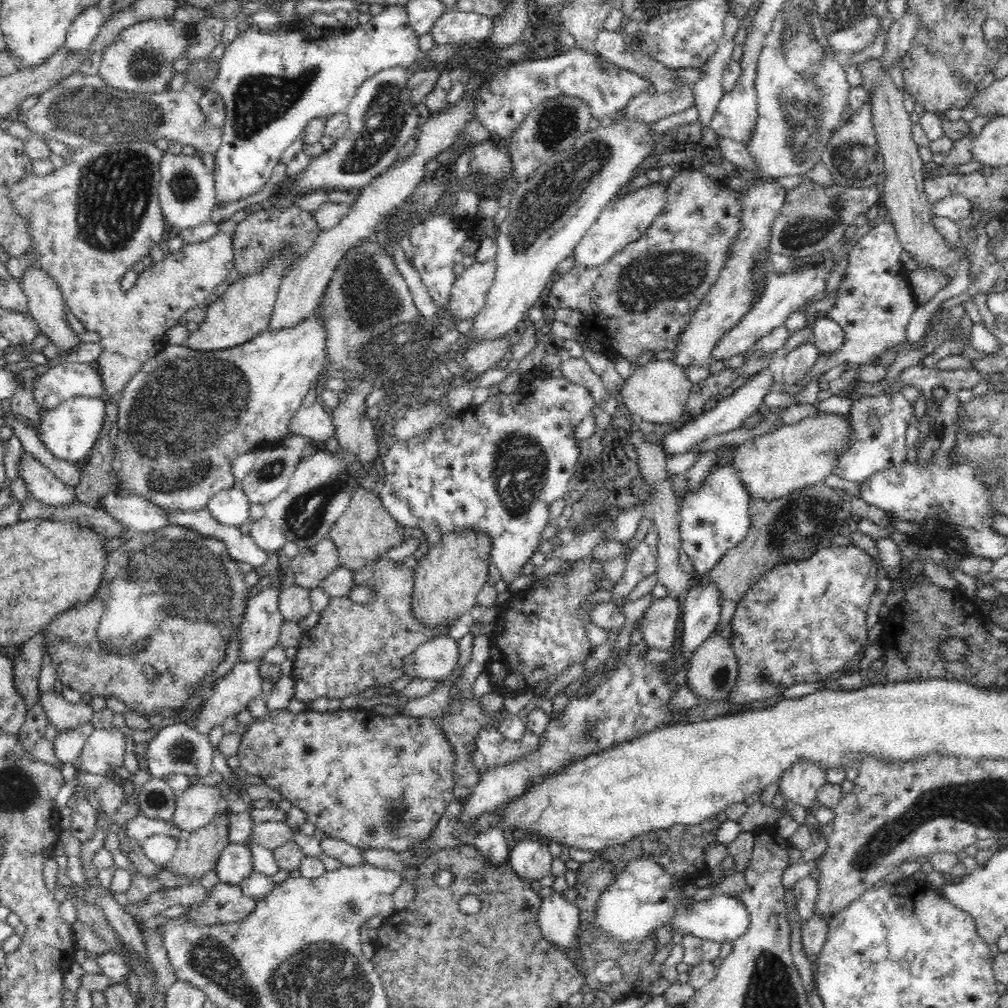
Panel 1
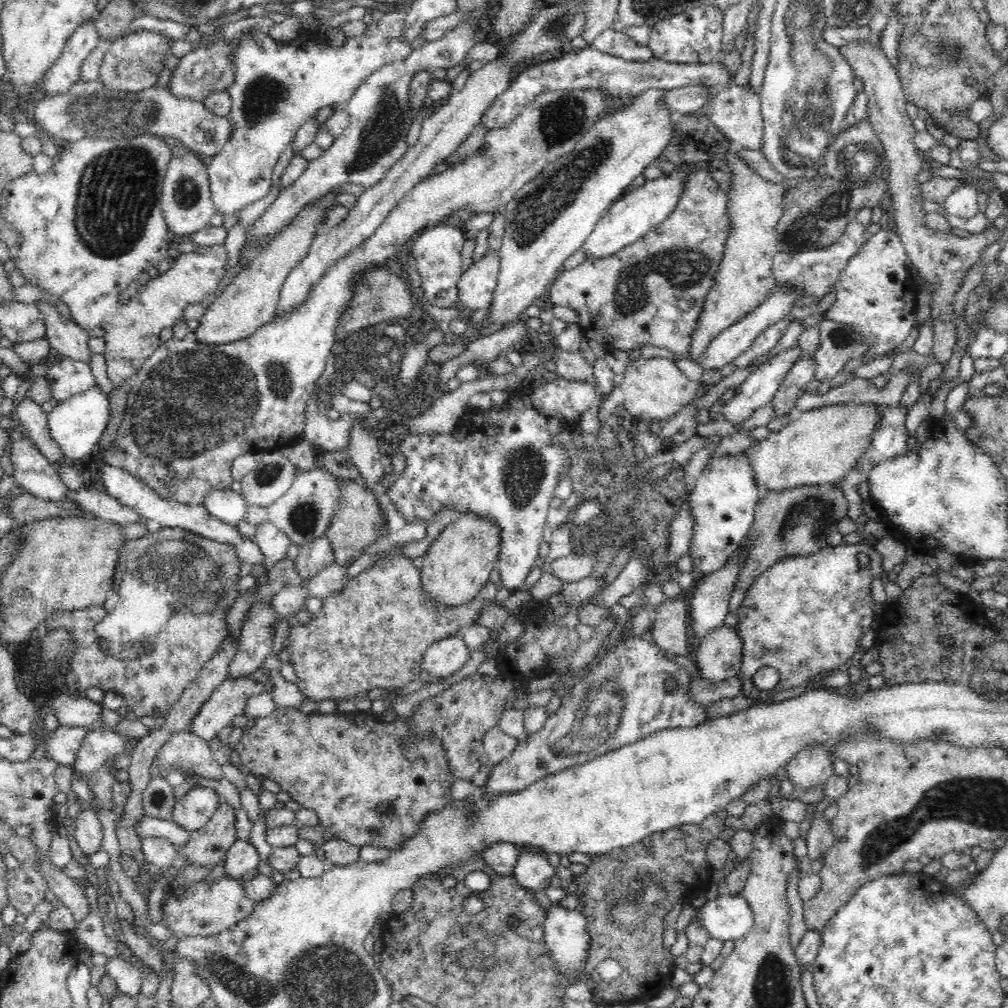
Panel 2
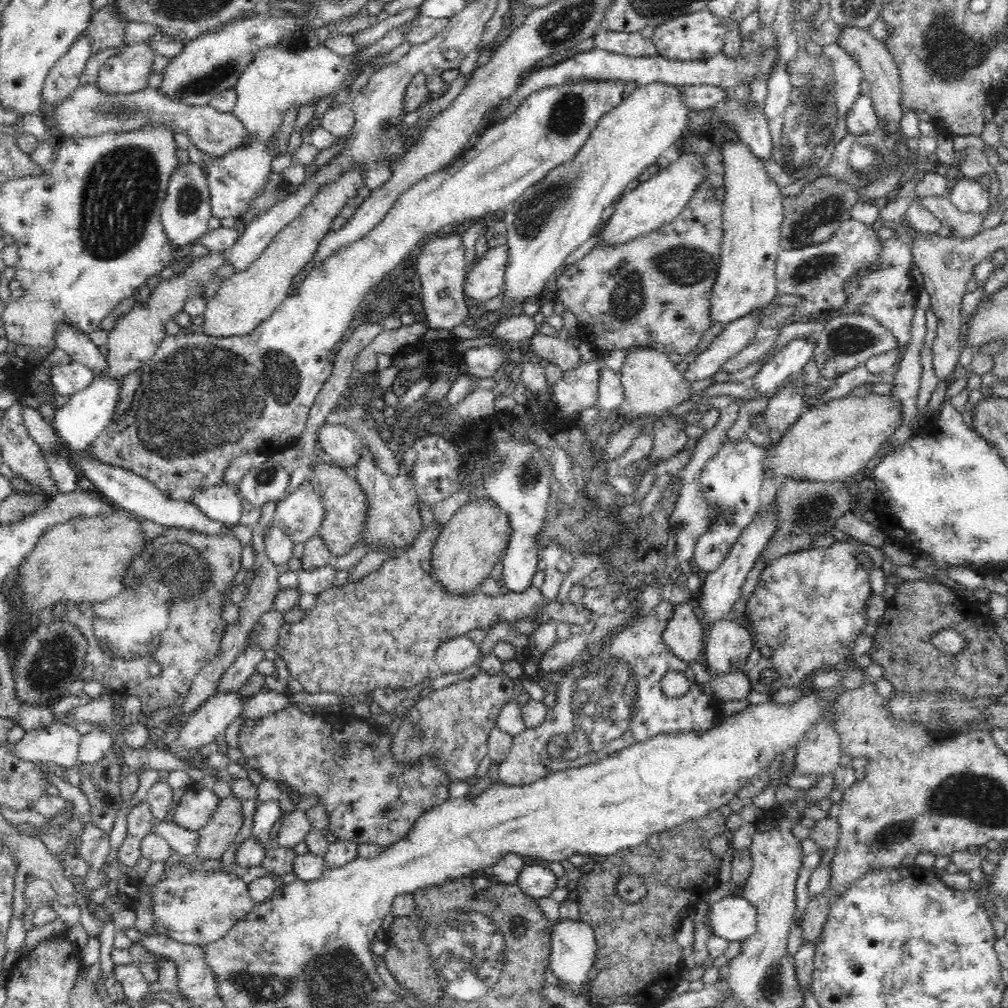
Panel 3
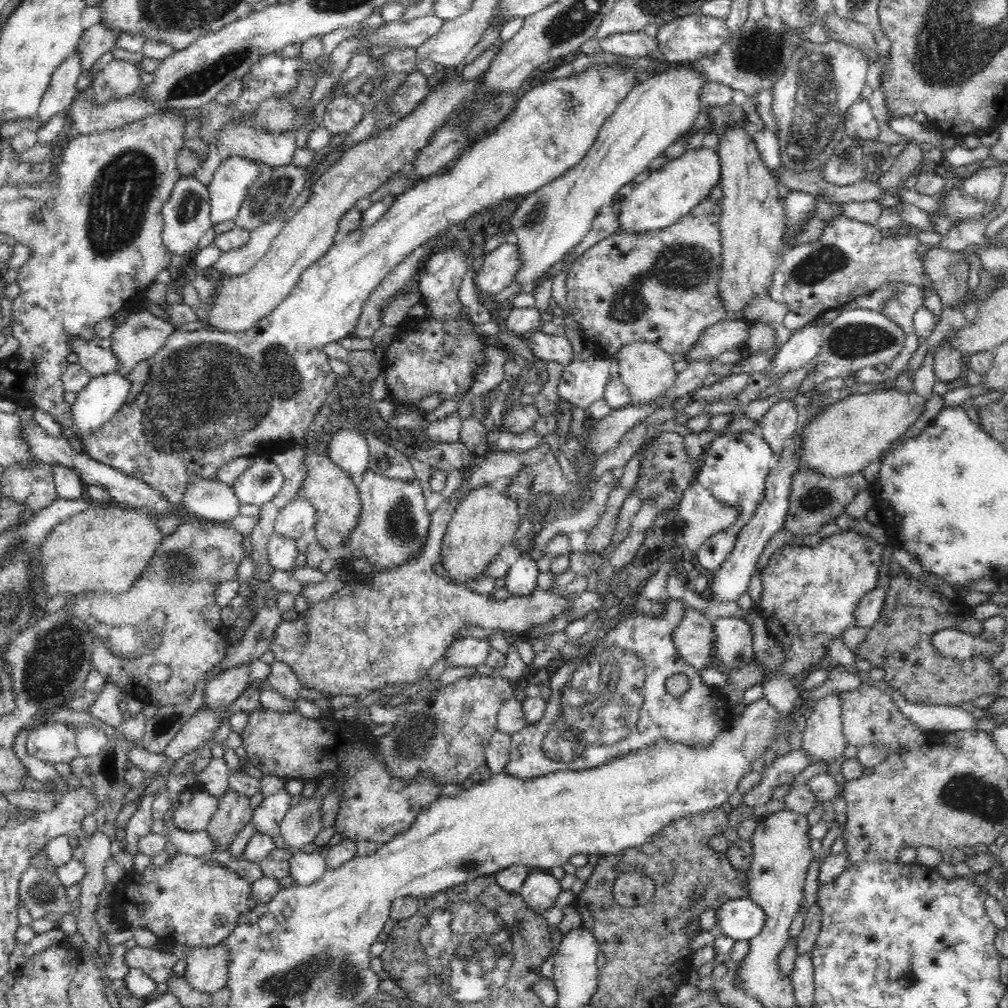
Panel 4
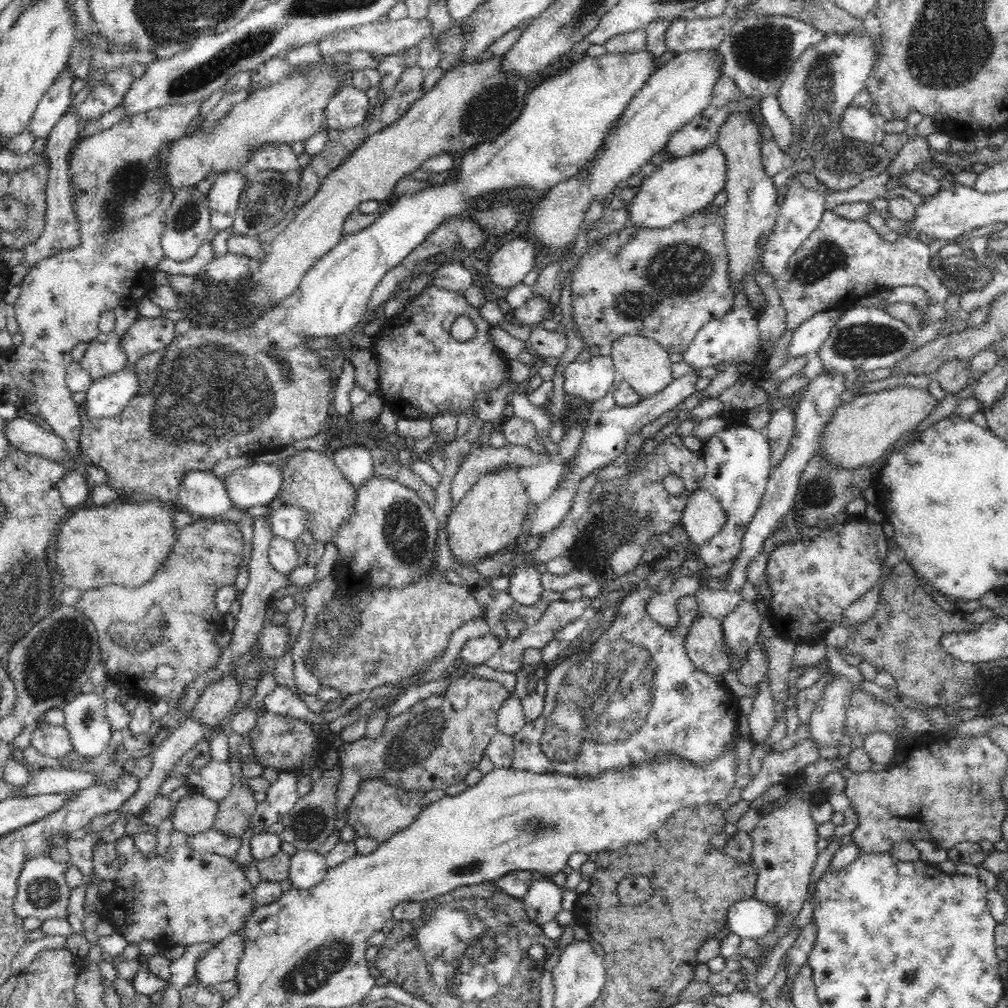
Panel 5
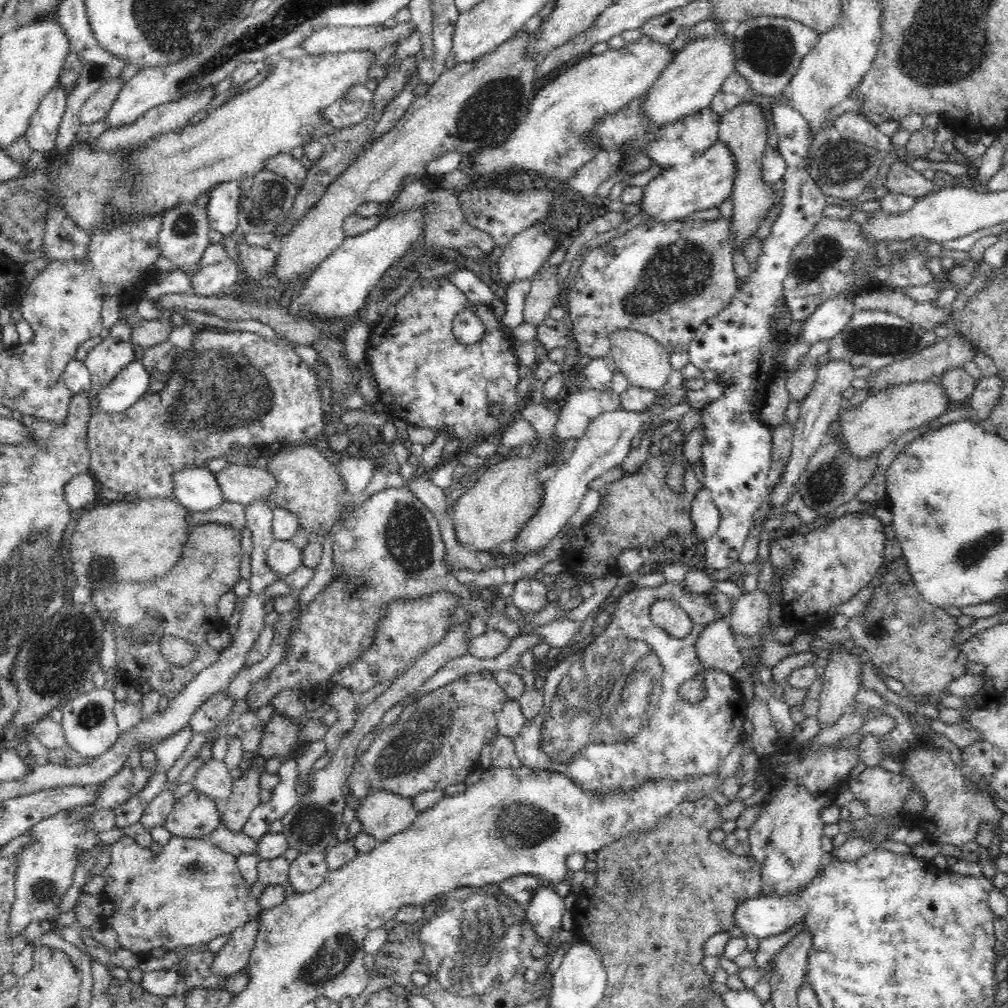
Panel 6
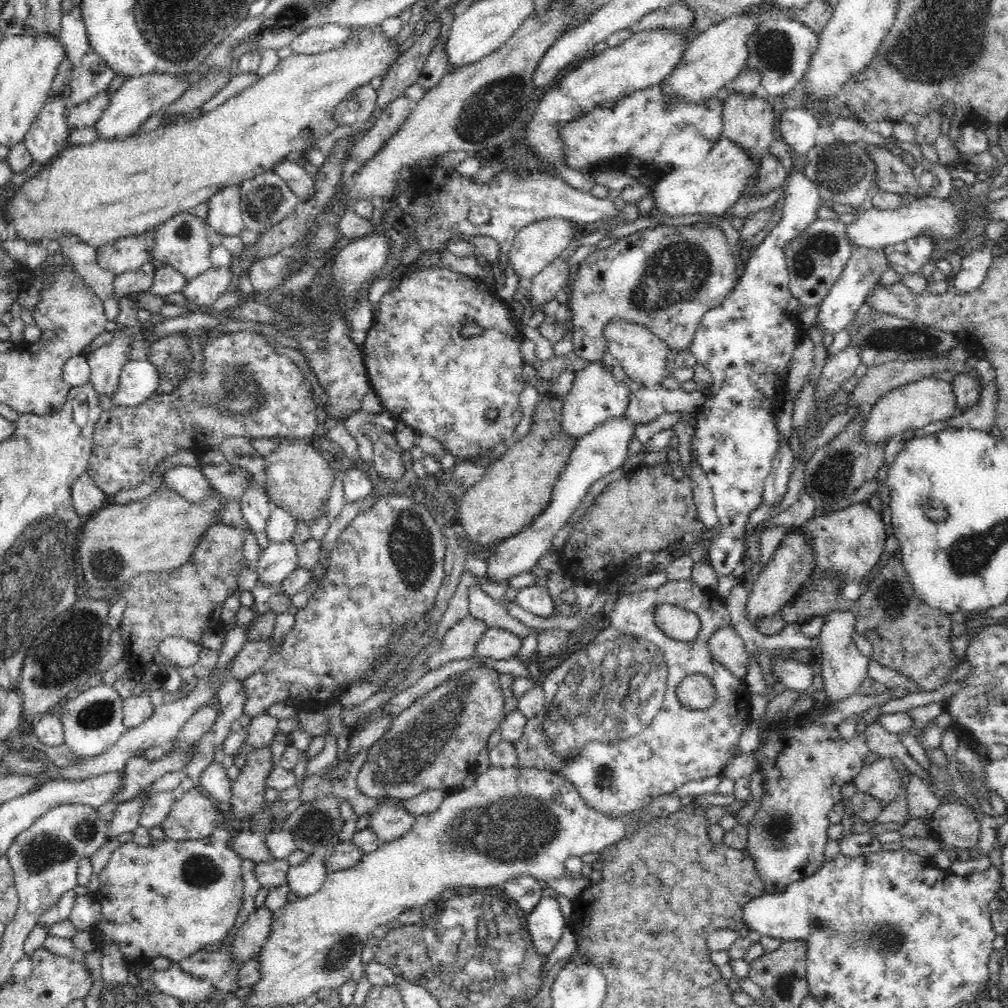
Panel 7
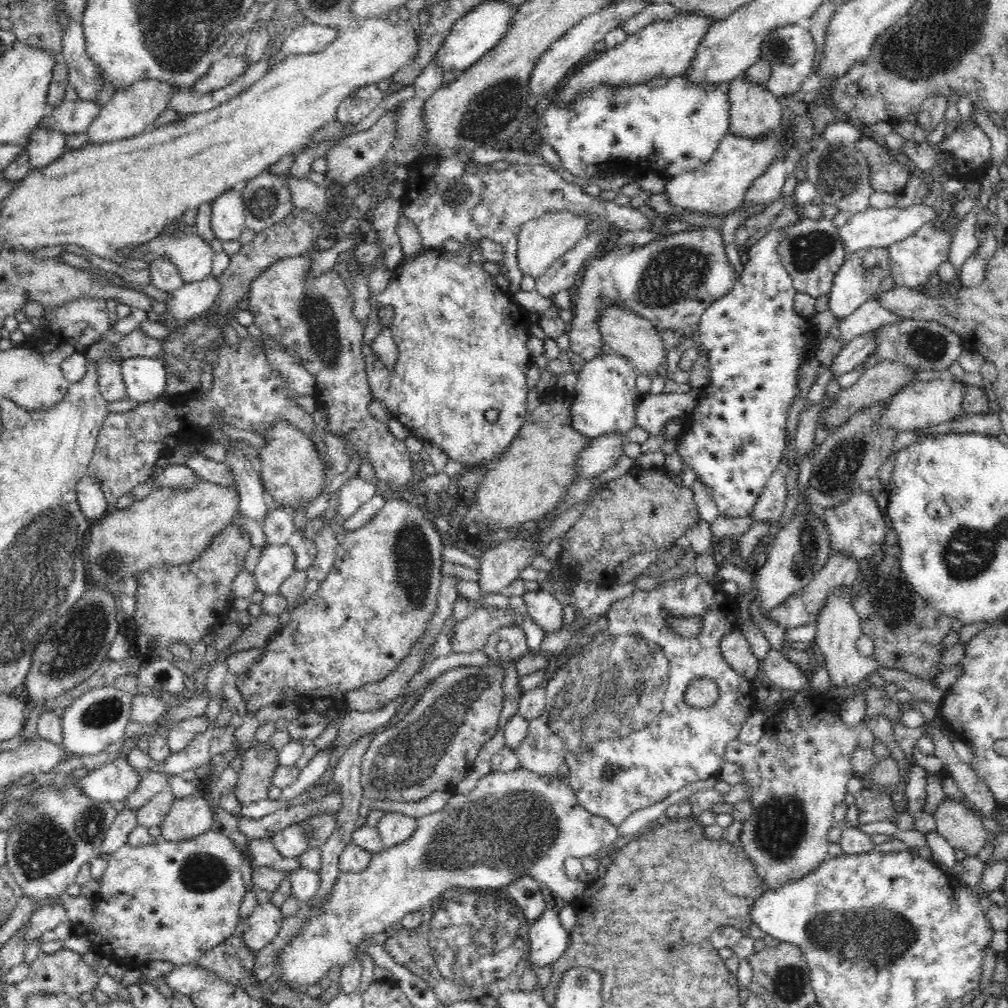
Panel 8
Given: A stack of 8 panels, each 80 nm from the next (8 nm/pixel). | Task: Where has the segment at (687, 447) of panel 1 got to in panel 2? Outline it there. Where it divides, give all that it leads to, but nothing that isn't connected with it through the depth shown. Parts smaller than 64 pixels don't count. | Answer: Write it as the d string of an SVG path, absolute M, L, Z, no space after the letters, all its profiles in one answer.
M797 345L781 351L768 362L754 369L739 387L739 391L730 402L722 406L717 416L718 422L726 420L739 424L748 420L752 414L767 403L772 402L788 371L799 361L802 350Z

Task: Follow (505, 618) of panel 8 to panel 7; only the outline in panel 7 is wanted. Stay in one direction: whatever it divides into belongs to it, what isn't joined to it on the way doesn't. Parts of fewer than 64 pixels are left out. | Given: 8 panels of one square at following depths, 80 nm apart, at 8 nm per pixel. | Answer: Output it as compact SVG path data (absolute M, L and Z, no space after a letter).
M468 614L447 630L440 647L426 661L426 670L436 670L450 661L465 659L475 654L480 637L488 628L485 622Z

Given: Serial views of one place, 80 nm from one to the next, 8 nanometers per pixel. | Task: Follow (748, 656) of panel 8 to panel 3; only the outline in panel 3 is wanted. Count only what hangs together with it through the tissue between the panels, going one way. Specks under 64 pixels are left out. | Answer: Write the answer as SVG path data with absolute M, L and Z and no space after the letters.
M690 603L675 604L671 619L661 634L664 644L686 663L703 662L708 626L702 623L696 609Z

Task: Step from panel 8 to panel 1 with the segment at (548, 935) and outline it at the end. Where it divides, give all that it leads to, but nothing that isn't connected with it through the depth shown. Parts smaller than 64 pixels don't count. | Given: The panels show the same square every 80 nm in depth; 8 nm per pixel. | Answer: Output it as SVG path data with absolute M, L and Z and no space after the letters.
M519 835L510 851L510 866L523 880L540 882L551 874L553 857L548 851L548 845L540 837Z

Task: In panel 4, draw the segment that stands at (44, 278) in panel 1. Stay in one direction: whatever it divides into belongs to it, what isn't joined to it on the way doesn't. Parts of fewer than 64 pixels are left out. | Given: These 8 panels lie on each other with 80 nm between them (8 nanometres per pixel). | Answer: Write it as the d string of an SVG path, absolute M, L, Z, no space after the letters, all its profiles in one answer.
M74 338L69 348L78 356L77 362L93 377L114 373L117 369L119 360L111 348L100 348L94 341L81 338Z

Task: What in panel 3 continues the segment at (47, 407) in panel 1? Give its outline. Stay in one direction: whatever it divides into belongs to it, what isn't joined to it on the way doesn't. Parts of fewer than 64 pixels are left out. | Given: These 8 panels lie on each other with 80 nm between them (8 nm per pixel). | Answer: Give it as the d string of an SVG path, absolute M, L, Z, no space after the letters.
M74 362L69 364L58 364L52 368L49 377L51 378L51 386L60 396L69 396L81 392L88 388L88 385L96 378L96 374L92 369Z

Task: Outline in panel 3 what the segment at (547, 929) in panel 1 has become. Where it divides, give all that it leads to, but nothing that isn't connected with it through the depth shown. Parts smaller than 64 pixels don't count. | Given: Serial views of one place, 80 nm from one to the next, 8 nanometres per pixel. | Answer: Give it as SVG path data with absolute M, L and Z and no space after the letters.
M559 921L551 927L551 951L549 954L549 968L559 978L561 987L570 990L574 995L588 998L588 988L592 981L588 980L588 972L595 963L597 942L592 927L584 921Z

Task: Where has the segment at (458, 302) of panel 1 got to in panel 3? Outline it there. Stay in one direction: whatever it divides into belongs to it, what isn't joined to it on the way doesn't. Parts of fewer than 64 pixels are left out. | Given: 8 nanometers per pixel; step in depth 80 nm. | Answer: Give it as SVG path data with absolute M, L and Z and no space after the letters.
M506 245L489 248L470 274L466 275L464 295L467 300L484 305L488 300L502 294L506 284L506 264L508 264Z

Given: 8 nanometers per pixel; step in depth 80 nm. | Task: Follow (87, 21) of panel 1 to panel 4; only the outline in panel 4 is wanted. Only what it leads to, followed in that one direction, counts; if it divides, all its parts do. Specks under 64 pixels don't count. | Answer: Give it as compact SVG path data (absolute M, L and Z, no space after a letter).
M74 52L67 57L59 67L55 68L51 76L51 82L40 102L38 117L40 117L40 128L46 125L52 116L66 112L76 97L78 90L78 78L82 74L82 62L79 52Z

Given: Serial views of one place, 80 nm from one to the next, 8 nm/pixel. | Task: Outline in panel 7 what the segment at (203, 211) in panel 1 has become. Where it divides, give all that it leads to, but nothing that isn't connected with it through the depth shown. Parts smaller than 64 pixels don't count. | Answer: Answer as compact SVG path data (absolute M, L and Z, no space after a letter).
M194 209L172 215L172 218L160 224L156 230L152 261L164 262L172 269L178 270L188 281L200 274L204 274L208 268L213 267L210 261L212 245L208 240L209 232L209 224L196 216Z

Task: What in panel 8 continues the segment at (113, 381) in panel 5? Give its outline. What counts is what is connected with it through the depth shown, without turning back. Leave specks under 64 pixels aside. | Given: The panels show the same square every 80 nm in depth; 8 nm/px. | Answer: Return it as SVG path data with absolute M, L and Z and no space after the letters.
M136 356L121 363L126 398L136 403L146 403L163 395L167 372L160 359Z

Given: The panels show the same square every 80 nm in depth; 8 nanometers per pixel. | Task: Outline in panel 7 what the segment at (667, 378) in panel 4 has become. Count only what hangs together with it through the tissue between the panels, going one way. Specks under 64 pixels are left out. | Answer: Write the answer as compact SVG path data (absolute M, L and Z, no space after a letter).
M617 319L607 325L604 330L604 339L607 341L607 358L613 363L623 366L624 372L635 383L641 386L656 387L668 376L668 346L652 331L642 325L626 323Z

